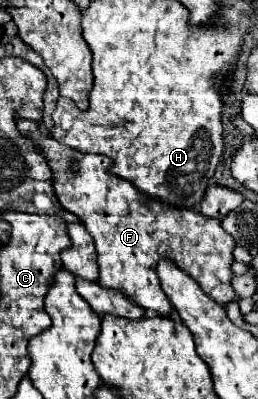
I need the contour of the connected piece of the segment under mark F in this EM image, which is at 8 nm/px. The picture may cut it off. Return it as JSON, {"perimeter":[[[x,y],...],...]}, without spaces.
{"perimeter":[[[16,118],[16,122],[20,134],[32,140],[34,148],[50,166],[56,198],[62,208],[76,214],[94,238],[102,288],[120,290],[130,302],[158,316],[172,316],[173,306],[160,290],[156,276],[158,262],[168,258],[182,272],[192,276],[214,302],[226,306],[240,298],[232,288],[234,242],[224,234],[220,222],[200,216],[198,210],[176,210],[156,200],[148,202],[128,180],[108,174],[112,162],[106,156],[80,154],[54,142],[42,126],[24,118]]]}

